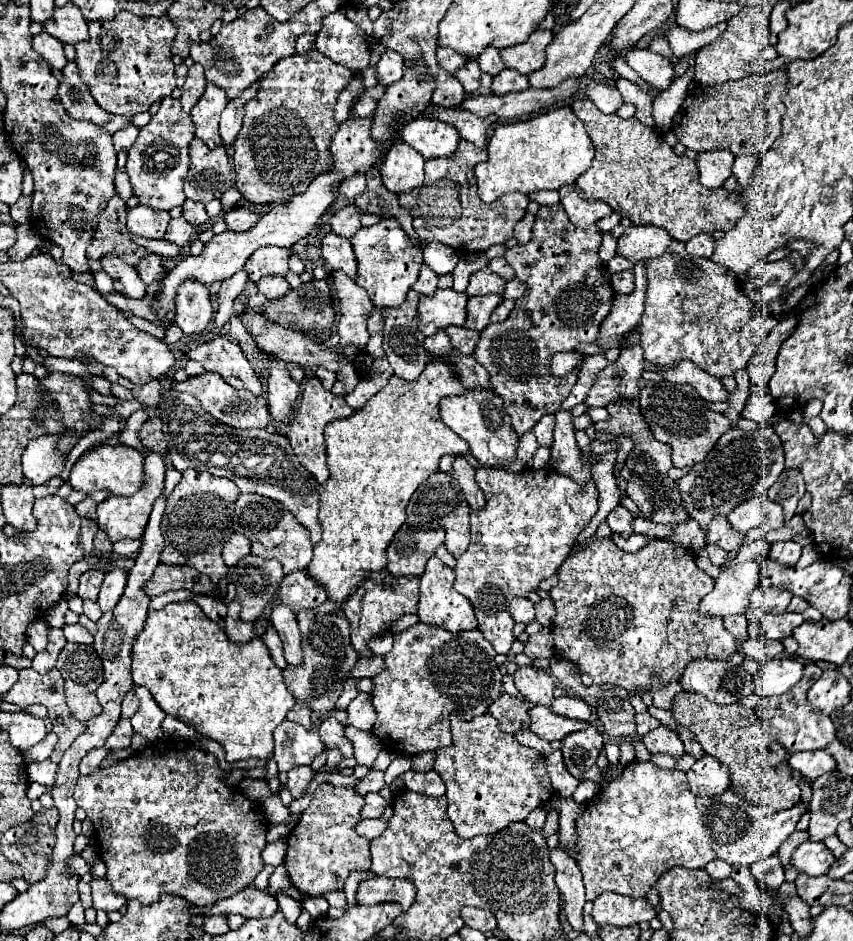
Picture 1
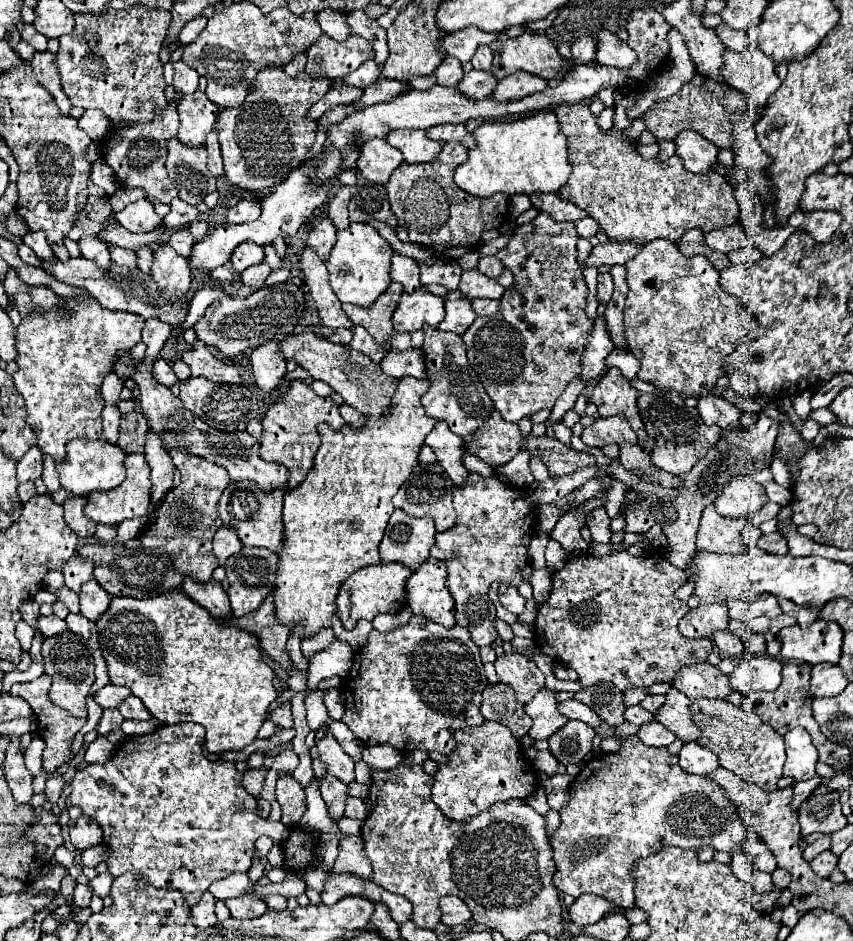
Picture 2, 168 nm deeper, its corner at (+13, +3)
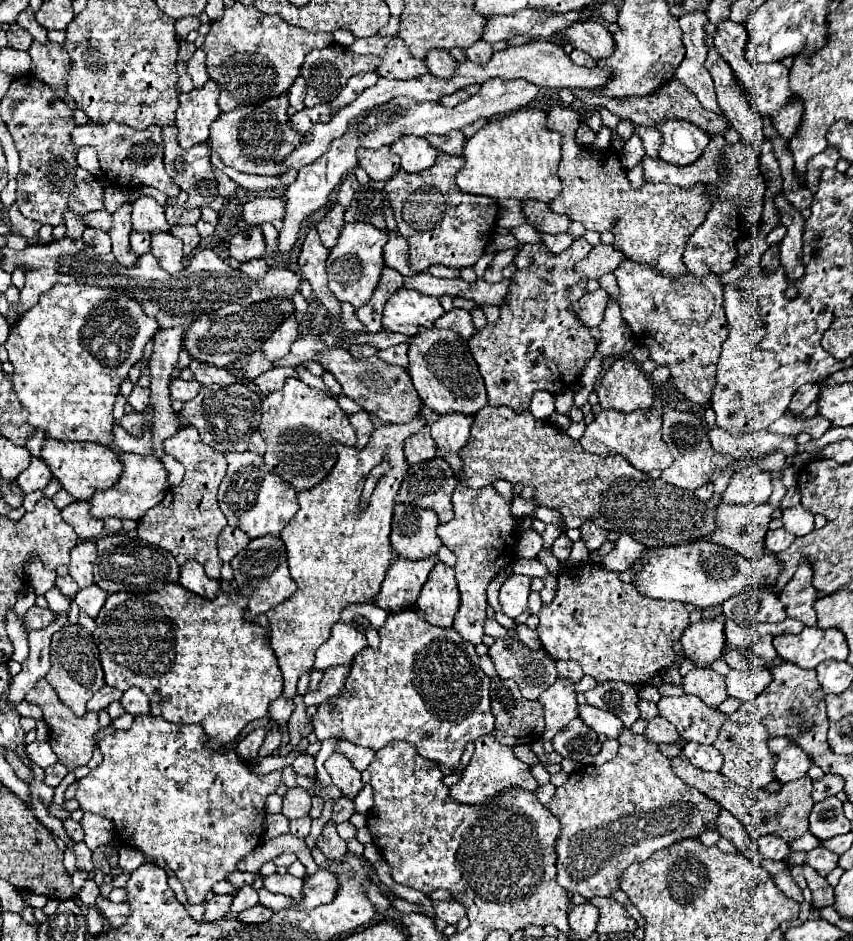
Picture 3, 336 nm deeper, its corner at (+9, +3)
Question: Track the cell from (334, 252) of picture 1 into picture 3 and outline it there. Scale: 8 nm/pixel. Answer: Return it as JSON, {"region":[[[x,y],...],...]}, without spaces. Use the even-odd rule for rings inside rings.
{"region":[[[335,205],[335,207],[317,223],[317,231],[319,231],[321,243],[323,243],[327,249],[333,249],[333,247],[335,247],[335,241],[337,241],[337,237],[339,237],[339,231],[341,231],[341,227],[345,225],[343,213],[345,213],[345,209],[343,209],[341,205]]]}

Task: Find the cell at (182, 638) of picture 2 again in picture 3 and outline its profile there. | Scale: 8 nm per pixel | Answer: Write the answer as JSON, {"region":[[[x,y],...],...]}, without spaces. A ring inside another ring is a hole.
{"region":[[[169,583],[163,589],[153,591],[153,593],[111,593],[109,599],[105,601],[105,605],[101,607],[97,619],[95,619],[97,629],[93,631],[95,643],[99,647],[101,665],[103,665],[103,671],[105,671],[105,683],[111,685],[111,687],[117,687],[121,691],[127,691],[129,687],[141,689],[151,699],[151,713],[153,715],[161,715],[169,723],[181,723],[181,725],[197,723],[197,725],[201,725],[205,729],[205,733],[207,733],[213,747],[227,745],[227,743],[235,741],[247,723],[267,715],[269,705],[277,697],[281,697],[281,691],[283,691],[283,677],[281,677],[279,661],[277,661],[269,641],[267,641],[267,629],[263,629],[257,623],[245,621],[245,611],[247,611],[247,597],[243,597],[237,591],[231,591],[231,593],[219,591],[215,599],[203,599],[203,597],[183,589],[179,583]]]}

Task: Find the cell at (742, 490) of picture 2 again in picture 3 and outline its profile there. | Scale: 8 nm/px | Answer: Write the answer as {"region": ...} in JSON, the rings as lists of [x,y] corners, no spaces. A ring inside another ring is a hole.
{"region":[[[747,467],[739,473],[735,473],[723,491],[723,501],[733,505],[745,505],[745,503],[765,503],[773,493],[771,475],[757,469]]]}

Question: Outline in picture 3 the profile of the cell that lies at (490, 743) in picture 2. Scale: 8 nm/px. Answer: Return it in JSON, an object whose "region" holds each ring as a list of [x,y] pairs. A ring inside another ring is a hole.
{"region":[[[493,735],[479,737],[475,741],[475,753],[473,753],[469,765],[465,767],[461,781],[451,787],[451,797],[459,803],[475,805],[475,803],[487,801],[487,797],[493,797],[507,787],[523,787],[527,791],[535,791],[539,785],[537,785],[535,777],[531,775],[529,765],[521,763],[507,745],[499,745]]]}

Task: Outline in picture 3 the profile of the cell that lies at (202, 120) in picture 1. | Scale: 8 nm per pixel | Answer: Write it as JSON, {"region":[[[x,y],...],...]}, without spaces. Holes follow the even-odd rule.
{"region":[[[207,81],[203,89],[179,95],[175,127],[179,129],[177,141],[181,147],[193,147],[209,139],[209,125],[221,113],[217,99],[219,87],[215,81]]]}

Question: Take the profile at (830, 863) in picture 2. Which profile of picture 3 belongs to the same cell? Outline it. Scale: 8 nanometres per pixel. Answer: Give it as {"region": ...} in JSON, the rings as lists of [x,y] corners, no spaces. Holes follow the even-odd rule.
{"region":[[[815,847],[813,851],[809,851],[807,853],[807,857],[805,857],[805,863],[809,865],[809,867],[813,867],[819,875],[829,875],[835,867],[837,867],[837,855],[835,853],[831,853],[829,849],[825,849],[825,847]]]}

